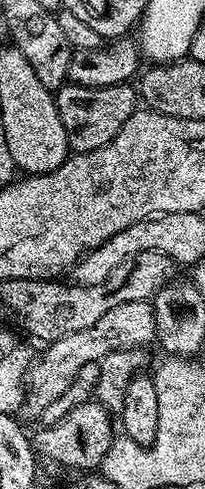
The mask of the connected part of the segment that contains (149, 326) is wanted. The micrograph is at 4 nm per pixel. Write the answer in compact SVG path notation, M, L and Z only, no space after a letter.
M148 300L125 301L125 305L117 305L109 309L89 329L81 329L81 333L69 333L69 337L61 337L56 343L46 344L43 356L32 362L29 372L29 386L25 391L25 402L21 408L22 414L42 416L53 401L65 395L66 390L73 385L74 378L86 363L98 363L109 353L120 351L122 347L146 348L147 342L157 335L155 325L155 308Z

